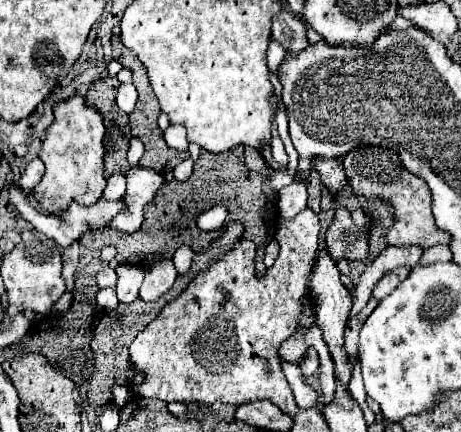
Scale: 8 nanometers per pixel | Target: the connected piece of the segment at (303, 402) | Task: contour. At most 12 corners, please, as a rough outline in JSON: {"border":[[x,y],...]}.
{"border":[[281,362],[299,408],[317,404],[317,392],[297,364]]}

